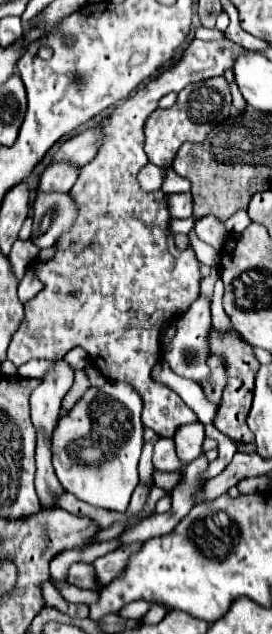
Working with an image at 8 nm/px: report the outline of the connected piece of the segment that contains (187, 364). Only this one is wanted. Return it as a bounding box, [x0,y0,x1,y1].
[164,296,210,382]

